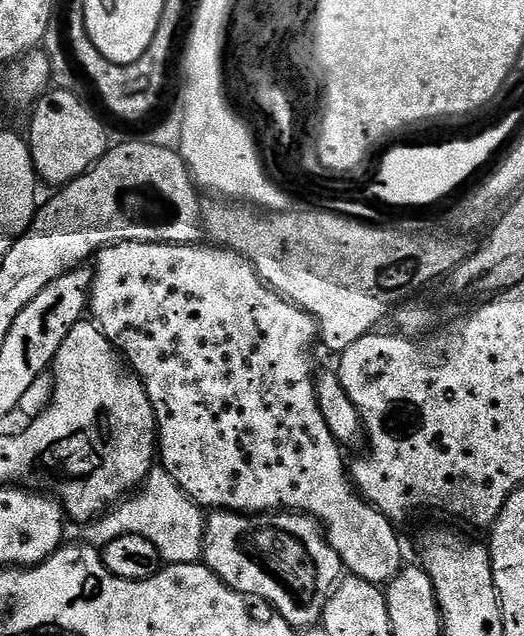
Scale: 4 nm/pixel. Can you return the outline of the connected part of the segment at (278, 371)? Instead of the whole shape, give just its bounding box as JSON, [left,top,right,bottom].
[87,241,403,587]

